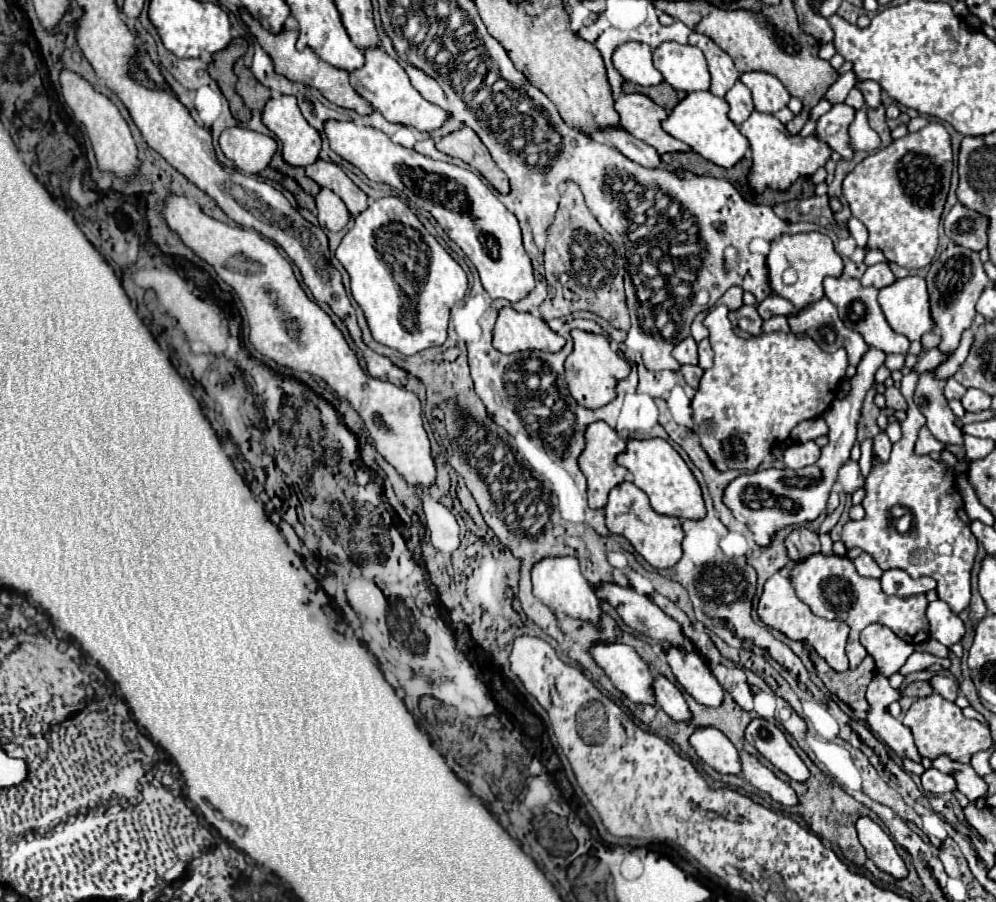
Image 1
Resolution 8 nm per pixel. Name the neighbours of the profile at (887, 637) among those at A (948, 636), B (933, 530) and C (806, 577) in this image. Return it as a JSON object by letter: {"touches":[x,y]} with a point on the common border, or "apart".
{"A":"apart","B":"apart","C":{"touches":[884,626]}}

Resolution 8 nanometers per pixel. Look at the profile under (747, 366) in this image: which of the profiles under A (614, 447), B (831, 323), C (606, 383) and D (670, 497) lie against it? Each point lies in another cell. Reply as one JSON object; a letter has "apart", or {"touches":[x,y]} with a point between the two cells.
{"A":"apart","B":{"touches":[820,346]},"C":"apart","D":"apart"}

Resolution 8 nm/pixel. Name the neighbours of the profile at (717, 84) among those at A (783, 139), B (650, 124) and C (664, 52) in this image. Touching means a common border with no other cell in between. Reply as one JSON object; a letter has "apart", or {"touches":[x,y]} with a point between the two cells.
{"A":"apart","B":"apart","C":{"touches":[705,61]}}

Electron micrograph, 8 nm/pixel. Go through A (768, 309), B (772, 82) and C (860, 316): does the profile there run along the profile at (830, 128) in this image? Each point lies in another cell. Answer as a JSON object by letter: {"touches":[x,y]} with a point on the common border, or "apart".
{"A":"apart","B":"apart","C":"apart"}

